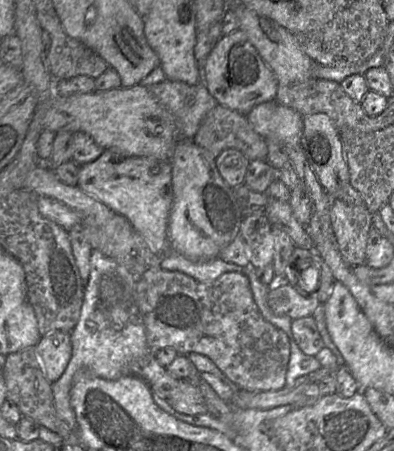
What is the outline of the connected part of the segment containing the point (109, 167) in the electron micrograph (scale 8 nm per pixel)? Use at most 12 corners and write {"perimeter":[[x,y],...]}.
{"perimeter":[[105,150],[77,187],[169,253],[171,161]]}

